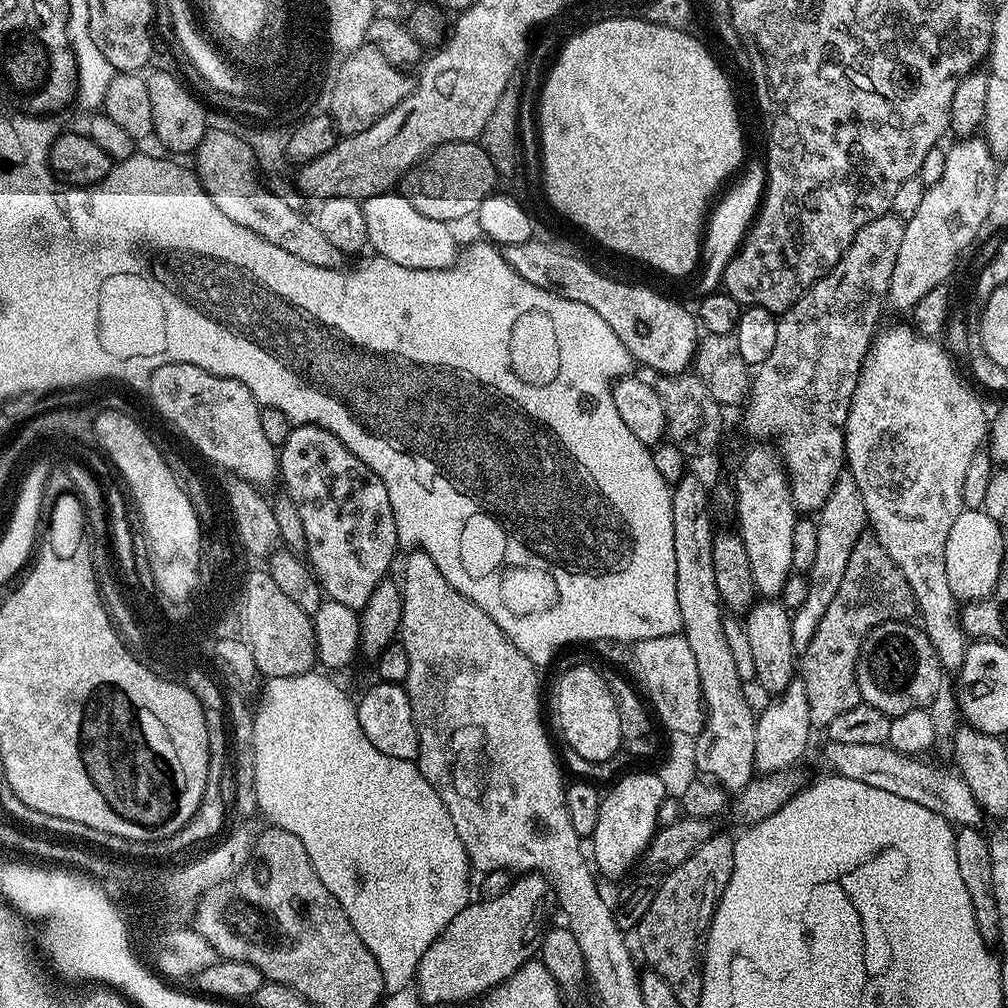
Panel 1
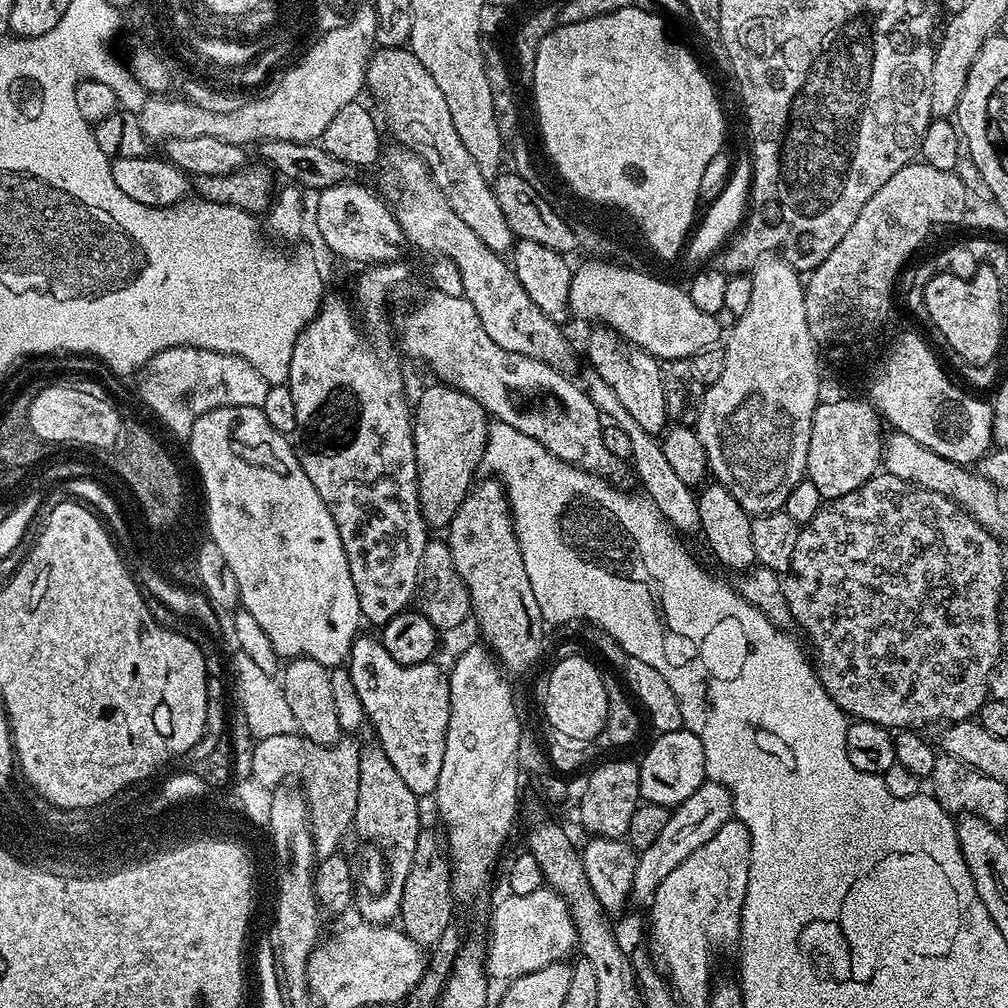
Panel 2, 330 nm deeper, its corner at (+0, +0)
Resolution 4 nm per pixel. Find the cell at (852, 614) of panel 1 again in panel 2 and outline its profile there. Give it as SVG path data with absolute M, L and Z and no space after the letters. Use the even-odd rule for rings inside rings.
M877 474L870 477L862 486L858 486L858 490L850 490L850 494L842 494L842 498L834 498L833 500L821 503L818 514L814 514L814 518L810 518L810 522L803 525L800 529L798 542L794 546L792 566L783 577L782 587L795 627L797 629L800 627L801 630L808 635L809 642L812 643L812 652L816 655L816 660L814 659L816 676L822 682L824 693L826 693L827 696L849 717L855 718L856 720L874 722L878 726L882 726L889 730L920 730L923 729L923 724L936 724L935 726L940 726L945 722L973 719L973 717L979 713L985 700L989 699L988 683L990 682L990 674L996 669L996 665L1001 663L1002 656L1000 656L1000 647L1005 647L1006 644L1000 633L1000 606L1002 603L1002 597L1000 597L1000 583L1004 580L1004 552L1000 549L1000 544L1001 541L997 539L997 537L987 532L965 508L960 508L950 498L946 498L934 490L919 488L917 484L911 484L897 476Z

